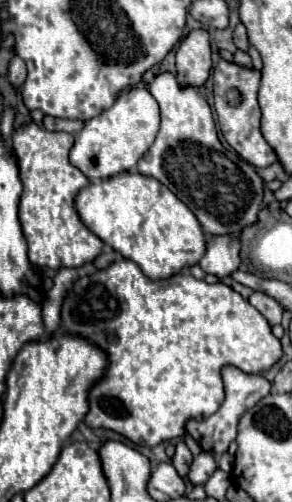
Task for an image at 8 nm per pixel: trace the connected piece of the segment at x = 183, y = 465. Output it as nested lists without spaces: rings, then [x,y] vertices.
[[[181,441],[181,443],[177,445],[177,451],[175,451],[175,457],[171,459],[171,463],[173,463],[173,467],[177,469],[177,473],[179,473],[183,479],[185,479],[187,473],[189,473],[191,461],[193,461],[193,455],[191,455],[191,451],[187,449],[187,445]]]

